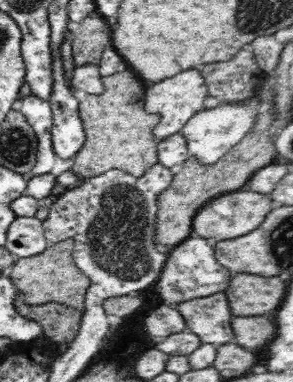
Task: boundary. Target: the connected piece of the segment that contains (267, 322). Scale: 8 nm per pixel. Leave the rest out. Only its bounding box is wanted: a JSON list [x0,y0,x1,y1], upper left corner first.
[232,315,276,349]

